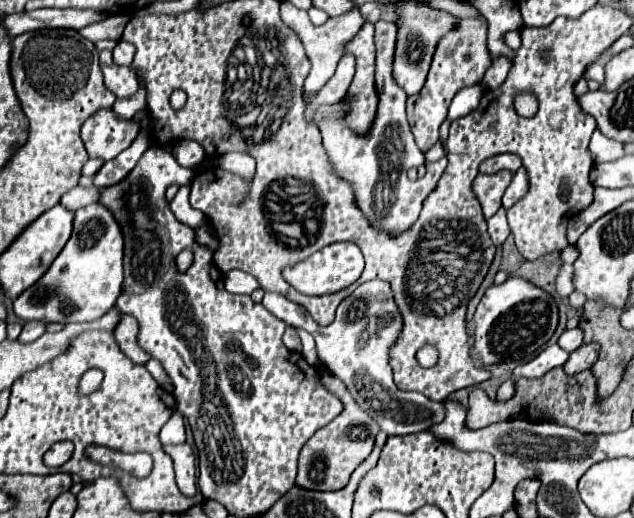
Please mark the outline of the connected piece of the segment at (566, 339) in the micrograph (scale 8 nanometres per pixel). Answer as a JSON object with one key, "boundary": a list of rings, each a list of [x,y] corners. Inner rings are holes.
{"boundary":[[[567,329],[561,337],[559,337],[559,345],[565,349],[565,351],[575,351],[577,347],[583,345],[583,329]]]}

